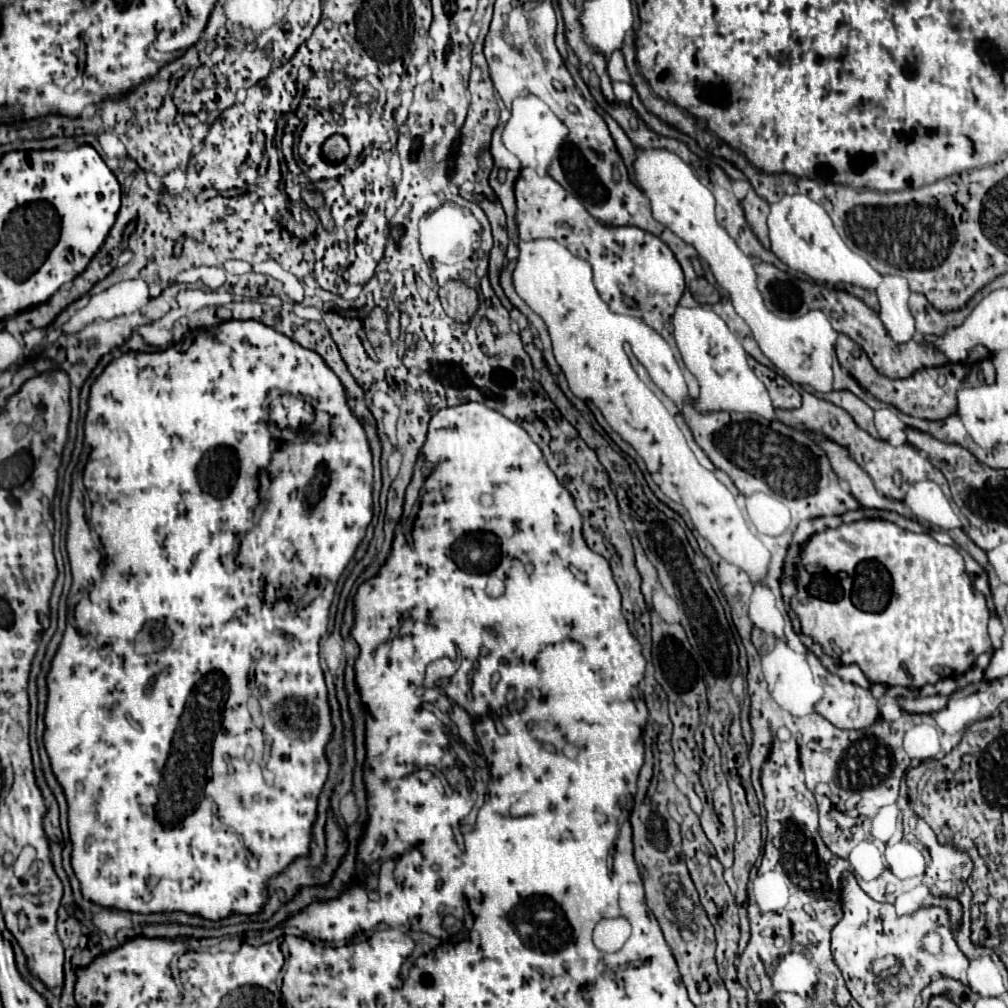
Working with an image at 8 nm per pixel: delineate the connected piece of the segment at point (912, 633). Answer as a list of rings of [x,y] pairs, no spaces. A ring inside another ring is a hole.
[[[864,518],[864,520],[858,520],[858,522],[852,522],[852,524],[840,524],[838,528],[826,528],[826,530],[822,530],[822,532],[818,532],[818,534],[814,534],[806,544],[804,544],[804,548],[802,548],[802,552],[800,552],[800,564],[796,566],[796,570],[798,570],[798,592],[804,592],[804,594],[798,594],[798,600],[800,600],[800,610],[798,612],[802,612],[802,614],[798,614],[798,618],[800,618],[800,622],[804,624],[804,628],[808,626],[810,630],[808,630],[808,634],[812,632],[814,634],[814,642],[818,642],[822,648],[824,648],[824,652],[826,654],[830,654],[836,662],[840,662],[840,664],[858,664],[860,666],[860,670],[864,672],[864,676],[870,680],[870,682],[882,682],[882,684],[886,684],[886,686],[906,686],[906,688],[922,688],[924,684],[934,684],[934,682],[938,682],[940,678],[948,678],[948,676],[952,676],[952,674],[962,674],[962,672],[966,672],[968,668],[972,668],[974,666],[974,660],[976,660],[976,656],[980,654],[980,652],[990,652],[992,650],[992,644],[990,644],[990,636],[988,636],[988,620],[990,620],[990,612],[988,612],[988,608],[986,608],[986,598],[984,598],[984,594],[980,594],[976,588],[974,588],[974,580],[972,580],[972,576],[966,572],[966,568],[964,568],[964,558],[962,558],[962,554],[954,548],[954,546],[944,546],[944,544],[938,544],[930,534],[926,534],[926,532],[920,532],[920,534],[914,534],[914,532],[910,532],[910,530],[906,530],[906,528],[900,528],[898,524],[894,524],[894,522],[888,522],[888,520],[880,520],[880,518],[876,518],[876,520],[870,520],[870,518]],[[808,592],[836,592],[834,594],[834,602],[826,602],[826,600],[814,600],[814,596],[810,596]],[[824,604],[824,618],[820,616],[820,610],[816,610],[816,608],[820,608]],[[812,610],[816,610],[816,618],[818,618],[818,622],[814,622],[812,618]]]

